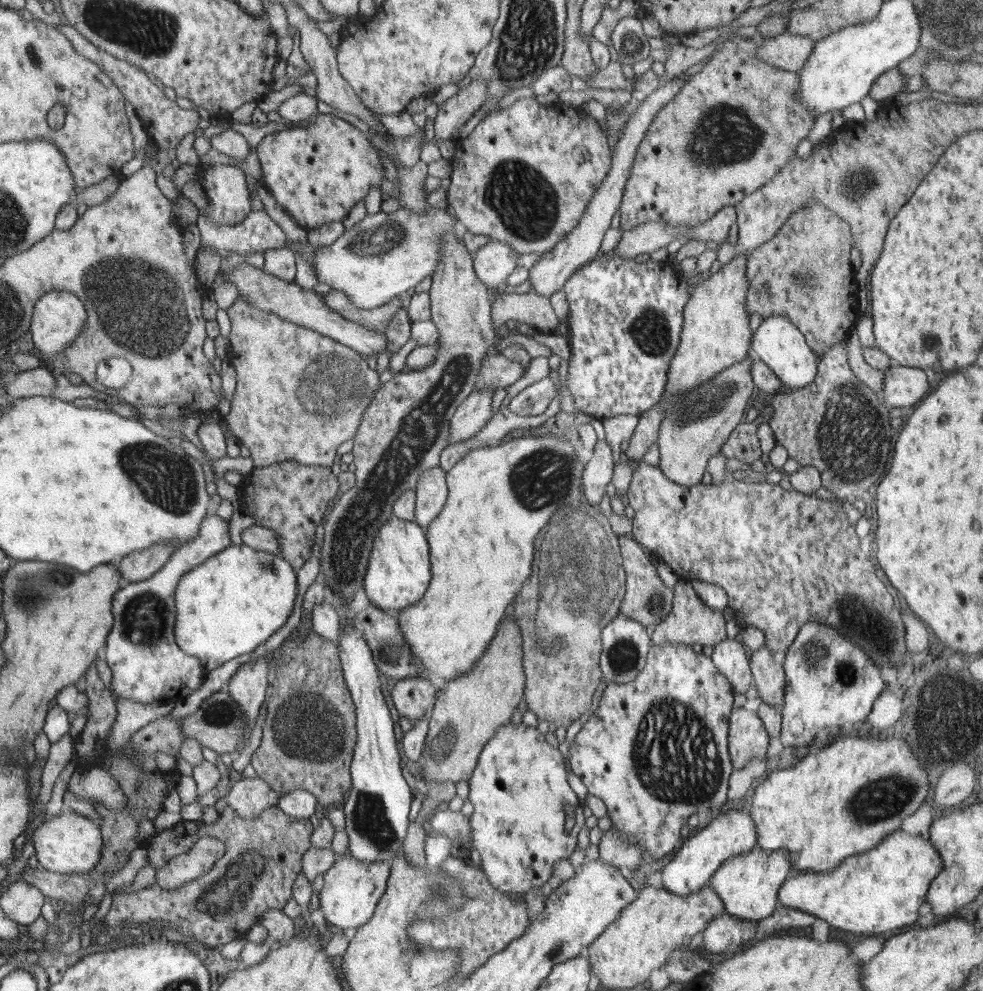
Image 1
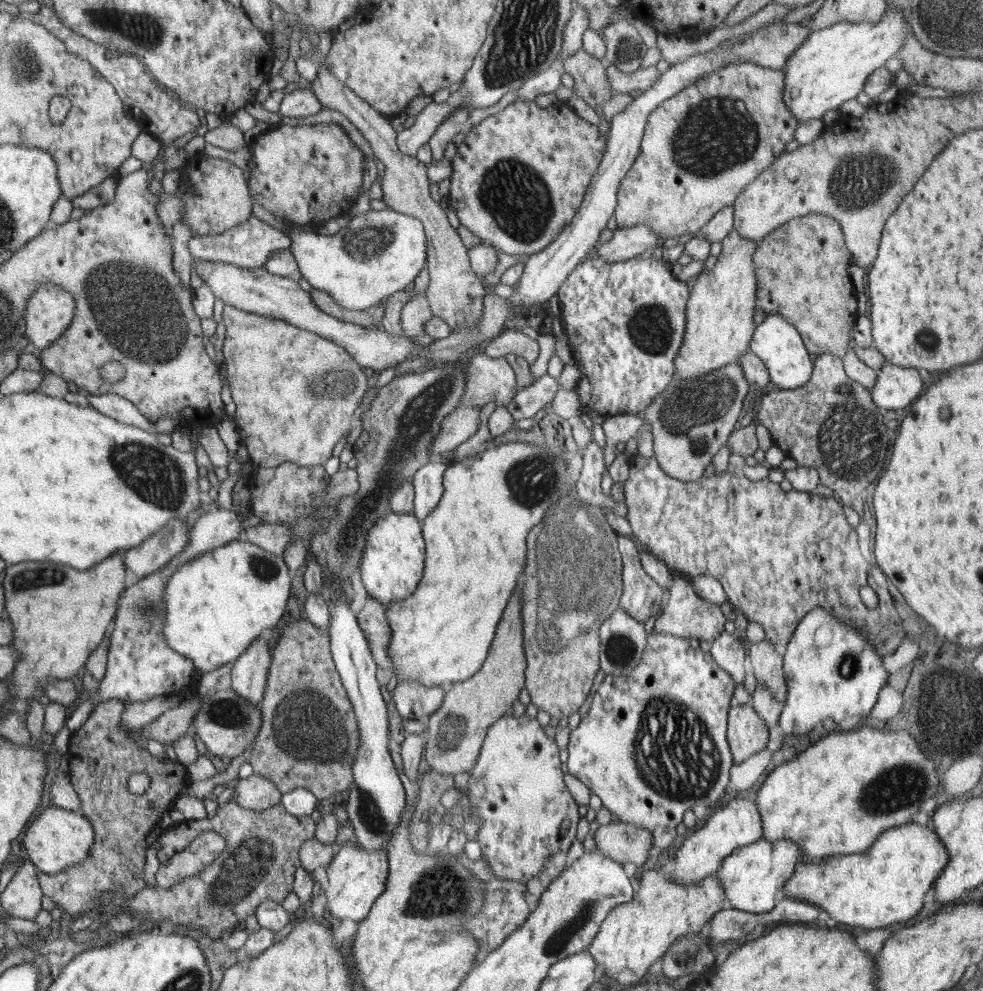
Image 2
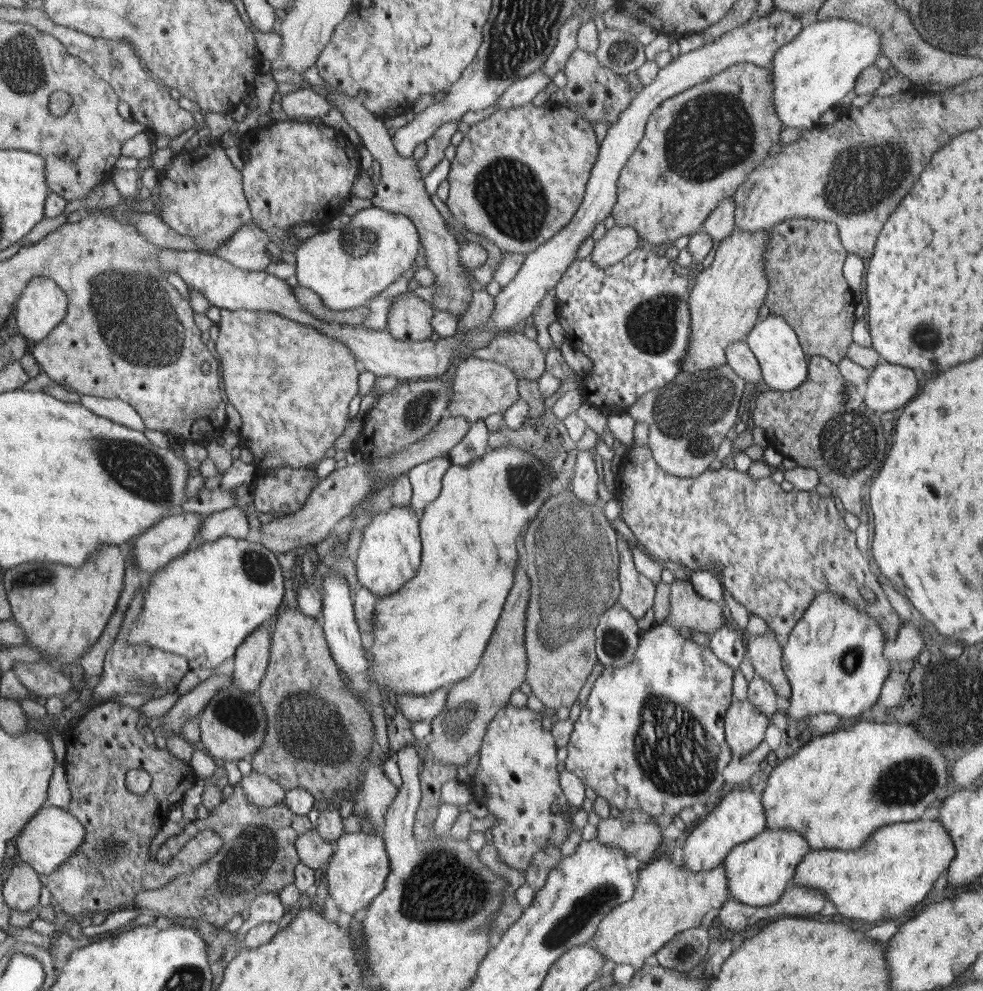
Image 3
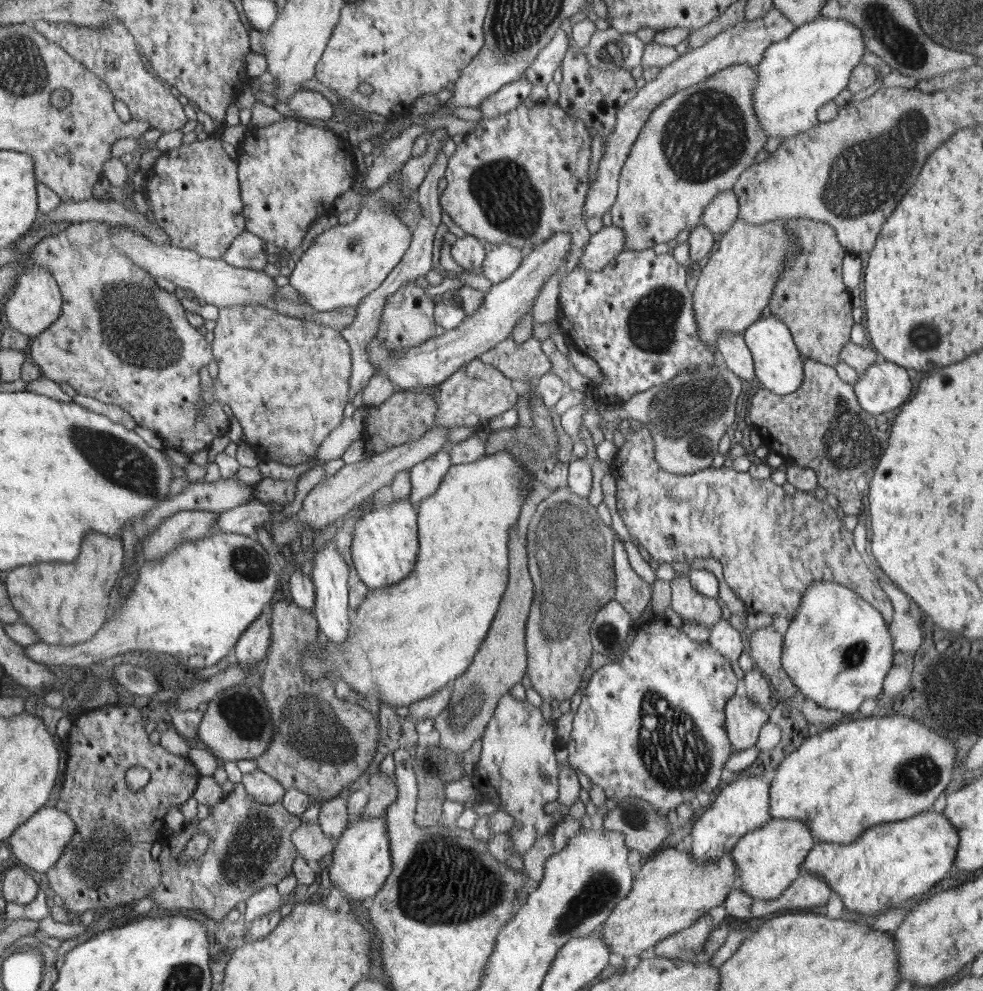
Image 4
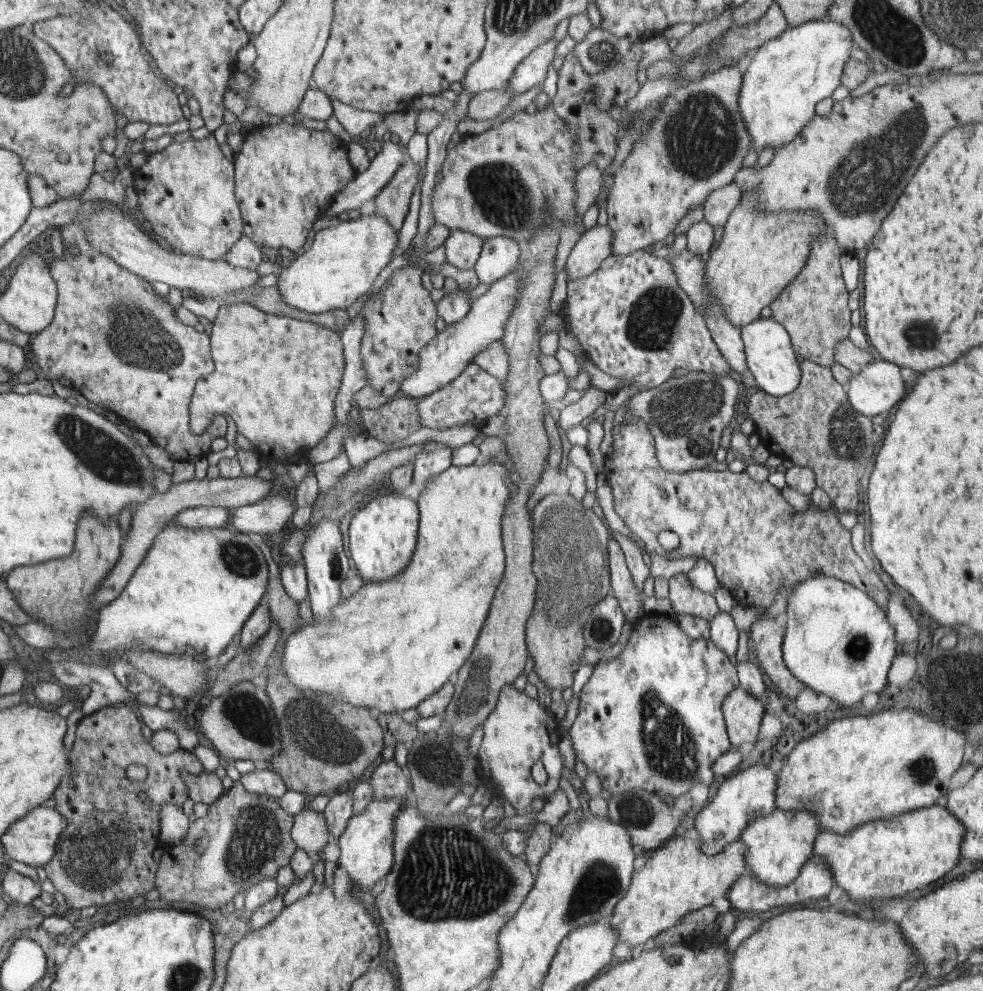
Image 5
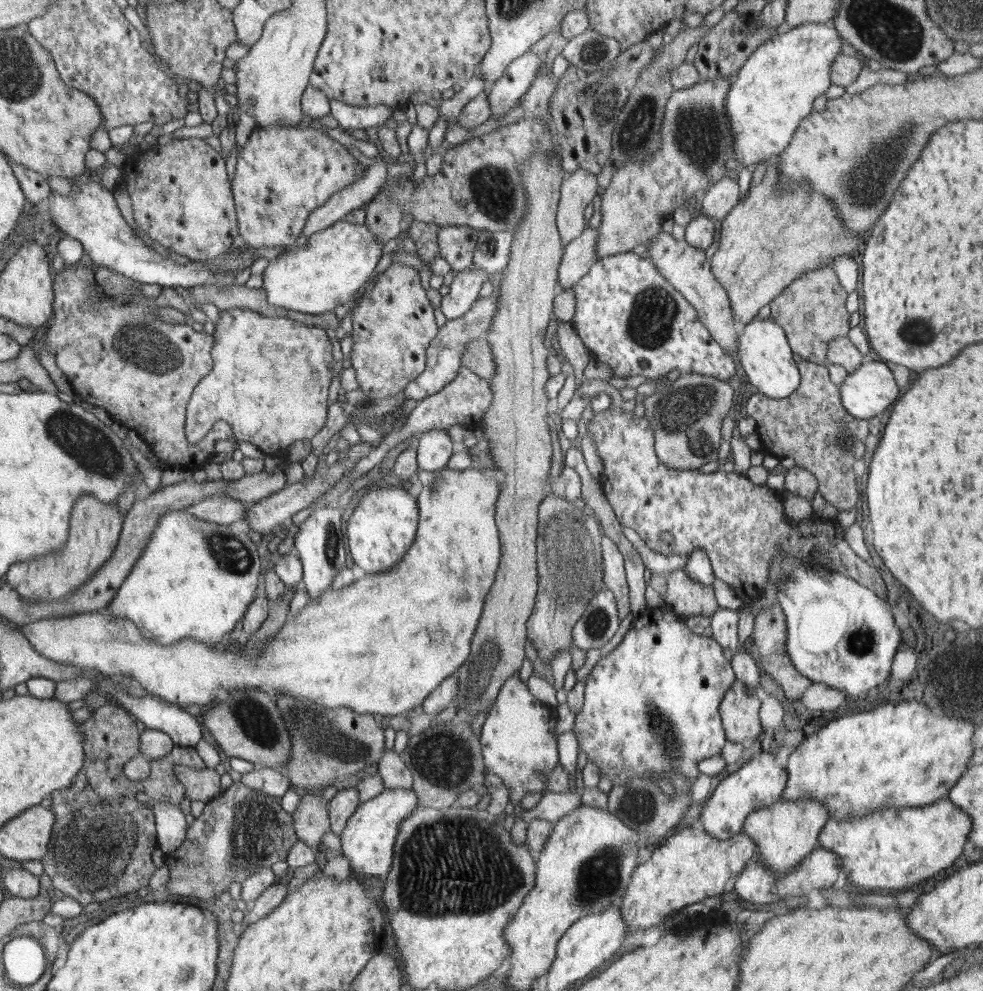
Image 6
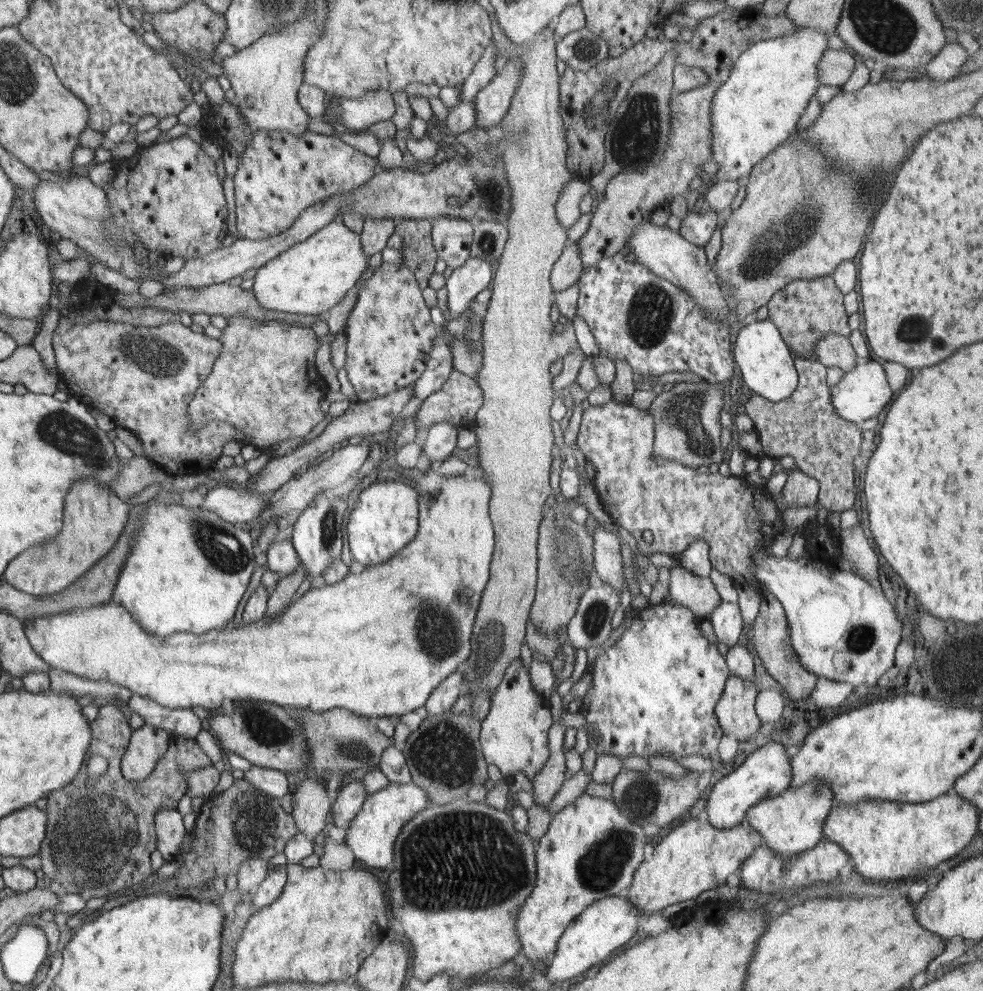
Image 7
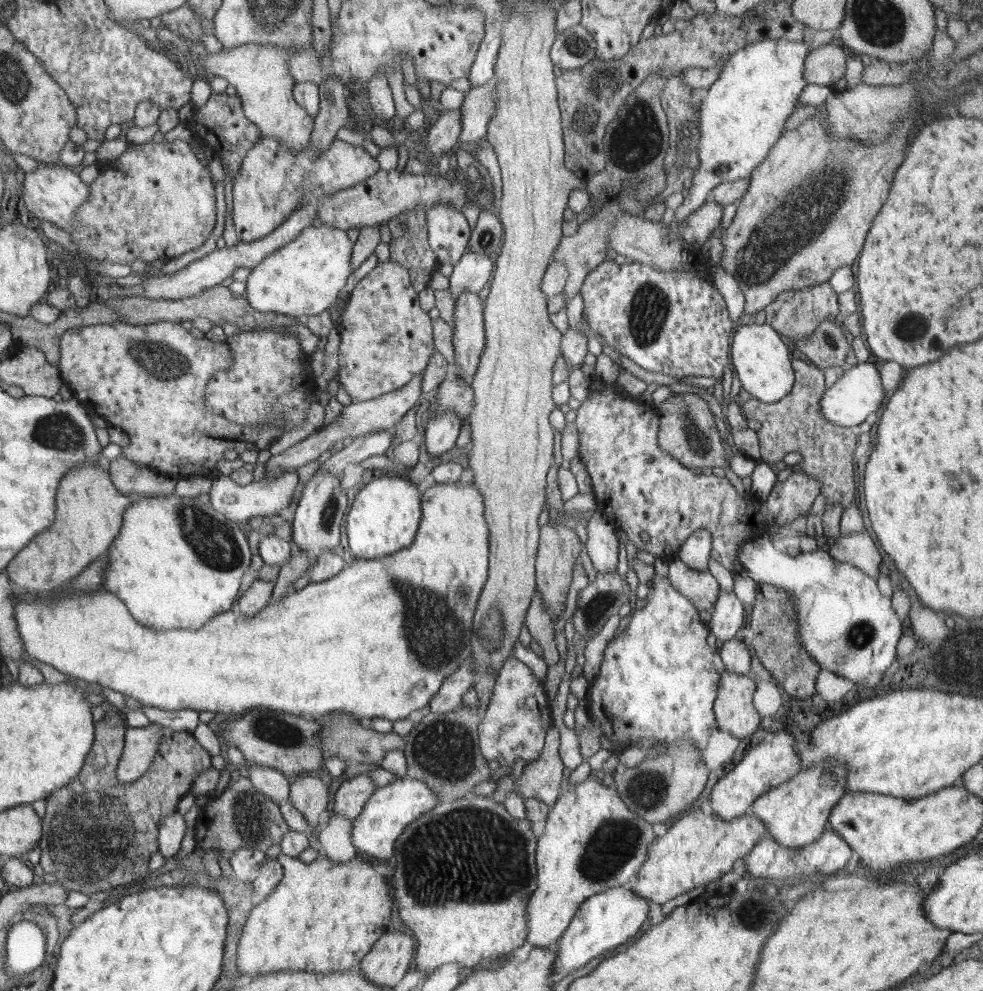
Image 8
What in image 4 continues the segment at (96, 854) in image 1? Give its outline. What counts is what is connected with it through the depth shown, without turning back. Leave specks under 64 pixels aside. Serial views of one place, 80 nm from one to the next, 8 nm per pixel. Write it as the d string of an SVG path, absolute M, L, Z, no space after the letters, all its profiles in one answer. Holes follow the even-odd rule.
M52 804L40 809L38 813L34 813L28 818L27 822L24 822L24 825L21 825L9 837L9 848L14 853L14 856L22 862L22 865L43 875L63 856L74 834L76 834L76 824L74 824L72 818L68 814L56 809L56 806Z

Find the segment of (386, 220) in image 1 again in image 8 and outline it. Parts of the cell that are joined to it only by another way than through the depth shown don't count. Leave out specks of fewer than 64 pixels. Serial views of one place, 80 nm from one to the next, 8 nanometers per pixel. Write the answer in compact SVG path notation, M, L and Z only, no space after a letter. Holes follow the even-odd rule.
M332 226L306 228L300 235L294 237L294 241L284 247L278 247L278 251L270 254L258 266L254 266L246 281L245 293L248 302L256 310L257 315L264 312L276 312L305 319L306 316L320 314L334 304L340 290L346 287L346 281L354 271L351 265L353 253L354 245L350 242L345 230Z

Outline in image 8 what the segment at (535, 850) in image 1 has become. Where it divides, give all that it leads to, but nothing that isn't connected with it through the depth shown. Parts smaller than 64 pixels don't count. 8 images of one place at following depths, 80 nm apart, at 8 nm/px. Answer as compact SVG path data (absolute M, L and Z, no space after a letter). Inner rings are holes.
M512 656L504 661L495 678L495 684L486 717L479 725L478 742L483 758L488 762L497 760L500 765L510 767L518 760L524 760L528 764L540 759L548 729L552 727L550 701L546 696L544 684L523 662Z

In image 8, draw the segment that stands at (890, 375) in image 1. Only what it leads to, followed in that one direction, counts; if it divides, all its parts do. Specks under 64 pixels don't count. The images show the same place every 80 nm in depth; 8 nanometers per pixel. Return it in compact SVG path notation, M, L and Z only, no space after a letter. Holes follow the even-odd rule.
M857 363L846 368L843 375L827 388L821 398L821 411L833 423L843 427L852 427L862 424L880 408L884 400L884 390L880 381L880 371L874 363Z

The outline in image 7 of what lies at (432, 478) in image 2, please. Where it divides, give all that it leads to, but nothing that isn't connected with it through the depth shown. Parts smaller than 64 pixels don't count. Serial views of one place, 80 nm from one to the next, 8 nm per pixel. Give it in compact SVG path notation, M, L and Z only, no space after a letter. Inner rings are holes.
M438 422L429 427L421 452L428 458L429 464L440 464L450 456L456 449L456 438L460 427L448 424L447 422Z

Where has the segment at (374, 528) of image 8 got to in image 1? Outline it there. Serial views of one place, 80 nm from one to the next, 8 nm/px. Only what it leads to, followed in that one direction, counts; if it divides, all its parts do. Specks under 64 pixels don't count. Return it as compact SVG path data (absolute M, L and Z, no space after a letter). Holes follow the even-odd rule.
M392 515L373 538L369 566L365 574L365 592L374 606L395 614L424 596L431 581L430 551L426 530L414 520Z

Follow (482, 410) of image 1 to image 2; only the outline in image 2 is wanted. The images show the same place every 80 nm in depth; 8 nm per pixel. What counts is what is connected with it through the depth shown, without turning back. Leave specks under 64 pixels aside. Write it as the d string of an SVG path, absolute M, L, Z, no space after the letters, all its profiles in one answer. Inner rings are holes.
M470 405L456 407L444 418L441 434L431 444L431 456L437 459L446 451L454 451L478 430L482 409Z

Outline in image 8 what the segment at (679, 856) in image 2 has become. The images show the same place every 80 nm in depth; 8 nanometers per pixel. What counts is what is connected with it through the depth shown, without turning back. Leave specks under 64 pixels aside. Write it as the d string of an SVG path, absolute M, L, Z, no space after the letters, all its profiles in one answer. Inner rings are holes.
M776 732L774 738L756 745L731 771L713 786L706 808L722 820L740 818L751 810L752 803L761 794L780 786L801 770L800 753L794 750L794 737L788 732Z

